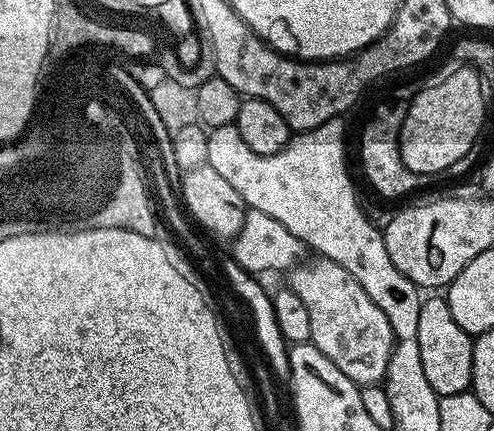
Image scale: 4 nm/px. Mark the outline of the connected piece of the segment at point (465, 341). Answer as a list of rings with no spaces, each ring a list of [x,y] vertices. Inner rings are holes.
[[[429,295],[422,300],[419,311],[419,356],[427,383],[443,398],[468,390],[473,383],[473,343],[474,338],[451,315],[448,300],[441,295]]]

